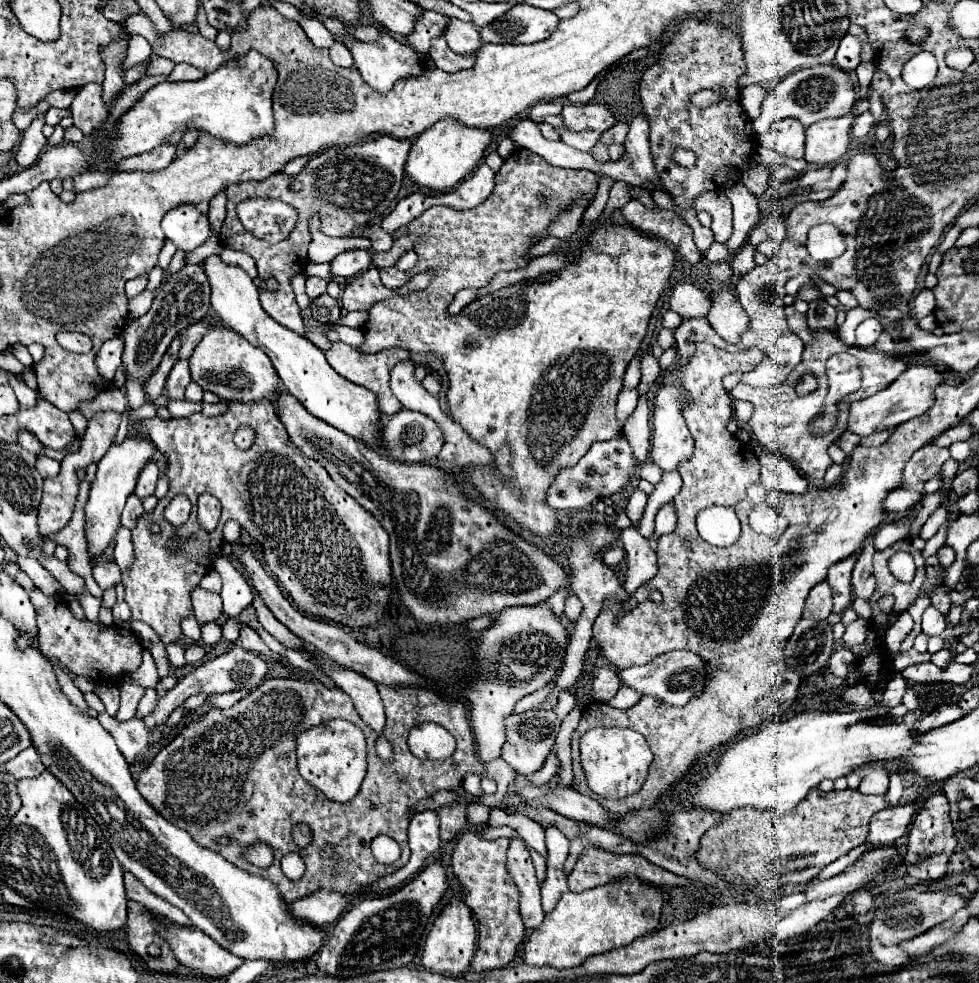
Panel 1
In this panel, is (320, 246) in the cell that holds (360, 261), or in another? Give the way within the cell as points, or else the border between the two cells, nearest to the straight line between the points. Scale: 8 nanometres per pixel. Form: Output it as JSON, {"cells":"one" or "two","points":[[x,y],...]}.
{"cells":"two","points":[[330,263],[336,256],[338,256],[338,254],[341,254],[342,252],[353,251],[353,249],[370,249]]}

